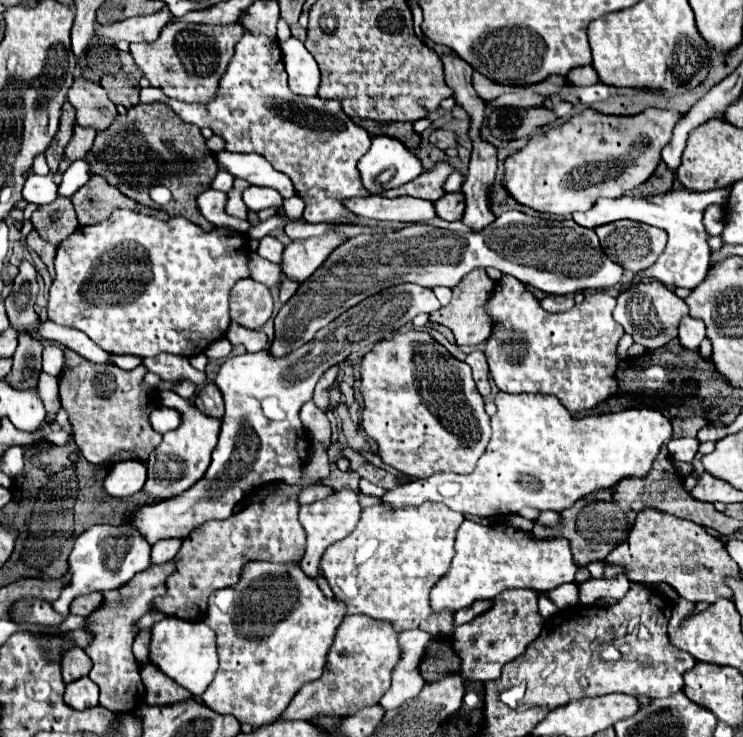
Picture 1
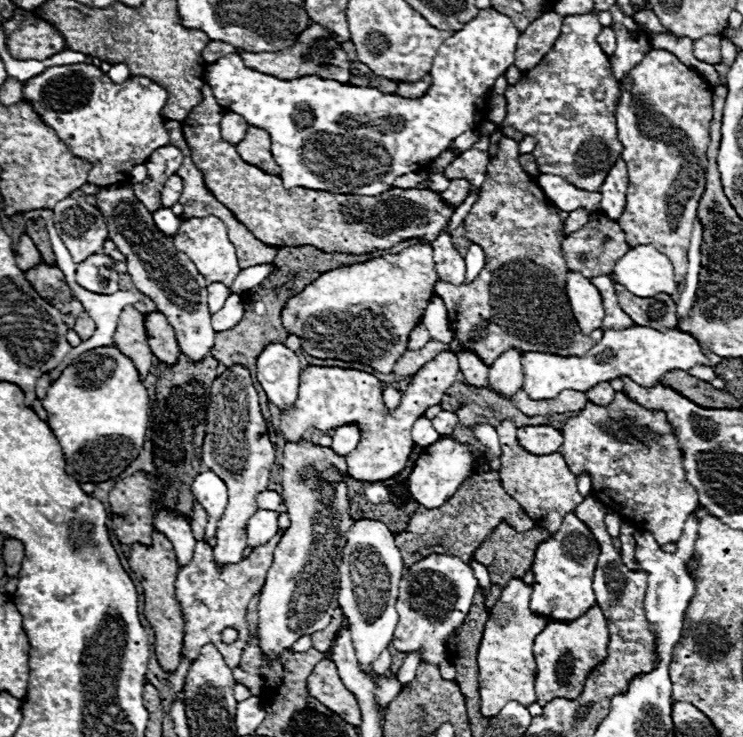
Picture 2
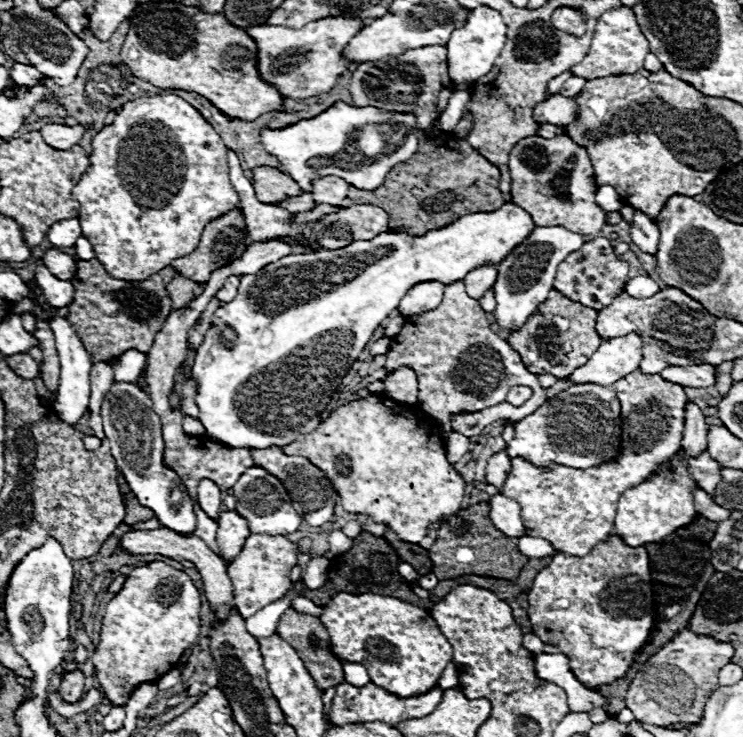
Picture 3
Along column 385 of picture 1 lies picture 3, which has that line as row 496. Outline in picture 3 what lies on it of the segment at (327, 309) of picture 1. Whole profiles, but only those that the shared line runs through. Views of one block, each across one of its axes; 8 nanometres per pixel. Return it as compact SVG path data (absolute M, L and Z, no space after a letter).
M253 466L246 470L240 480L234 484L234 496L238 500L236 504L236 512L240 516L244 516L250 524L250 530L254 534L270 534L270 536L286 536L292 534L300 528L300 524L304 522L302 516L292 508L292 500L282 484L282 480L278 480L276 476L272 476L265 469Z

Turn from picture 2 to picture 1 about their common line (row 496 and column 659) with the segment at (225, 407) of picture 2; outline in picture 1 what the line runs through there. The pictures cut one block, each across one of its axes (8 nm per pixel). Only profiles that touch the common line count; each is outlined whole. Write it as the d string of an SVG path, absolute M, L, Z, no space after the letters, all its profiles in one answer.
M618 220L594 230L608 258L630 272L650 268L666 248L666 232L634 220Z

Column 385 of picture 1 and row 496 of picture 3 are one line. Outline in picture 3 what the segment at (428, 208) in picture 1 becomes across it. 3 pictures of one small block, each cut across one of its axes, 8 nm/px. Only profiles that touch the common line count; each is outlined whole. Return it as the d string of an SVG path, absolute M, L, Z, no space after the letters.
M202 480L202 484L198 484L198 506L206 512L206 516L210 516L212 520L218 520L220 514L220 488L212 482L212 480Z

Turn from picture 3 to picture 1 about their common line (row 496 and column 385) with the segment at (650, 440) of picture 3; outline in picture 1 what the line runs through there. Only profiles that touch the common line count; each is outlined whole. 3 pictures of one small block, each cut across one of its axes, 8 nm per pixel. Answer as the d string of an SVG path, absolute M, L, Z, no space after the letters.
M424 502L418 508L408 506L400 510L386 510L384 506L366 508L352 534L328 546L324 552L320 560L322 576L328 580L334 596L348 606L346 614L366 614L376 620L388 620L396 632L418 628L432 634L436 640L450 638L454 630L454 614L450 610L434 614L430 606L430 590L448 574L450 562L454 558L454 534L462 522L464 516L460 512L454 512L446 504L436 502Z

